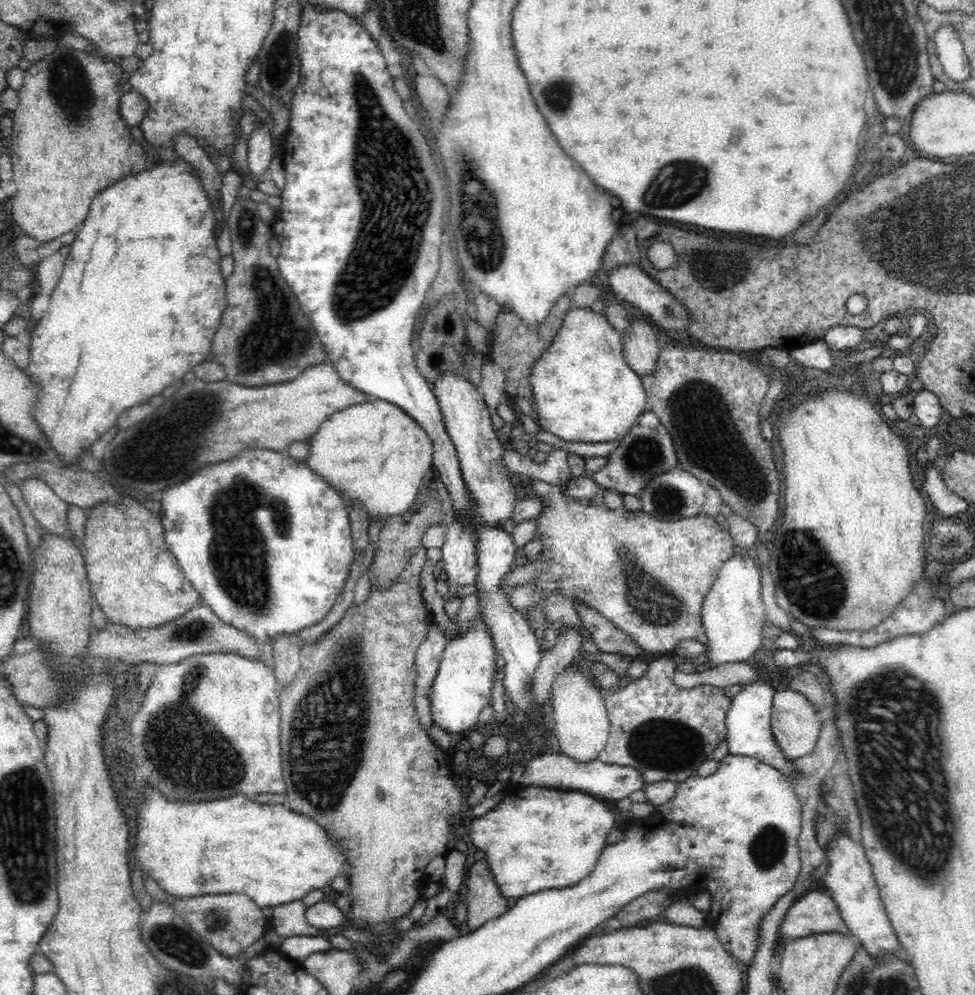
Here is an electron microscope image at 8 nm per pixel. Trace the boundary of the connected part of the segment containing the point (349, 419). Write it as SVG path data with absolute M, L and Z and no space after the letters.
M369 399L367 403L341 411L330 416L328 422L322 423L316 434L311 436L307 442L308 454L302 463L324 479L340 499L346 497L350 501L351 507L346 507L348 512L358 502L369 522L379 522L384 528L392 518L398 518L413 509L423 481L432 475L432 441L411 416L390 402Z

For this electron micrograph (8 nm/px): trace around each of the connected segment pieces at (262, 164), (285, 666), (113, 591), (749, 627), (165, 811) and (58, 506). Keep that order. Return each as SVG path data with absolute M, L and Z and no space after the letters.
M269 123L257 124L247 143L247 160L253 176L262 174L270 166L270 161L275 154L272 144L274 142L270 135Z
M300 630L294 634L284 634L273 639L273 671L277 680L276 690L280 692L286 684L294 680L300 670L303 640L298 637Z
M126 498L121 505L100 503L87 510L83 559L91 594L109 622L130 630L153 629L203 604L200 593L178 566L165 541L161 515Z
M735 553L722 567L703 600L702 622L706 629L710 664L749 662L761 648L765 612L761 599L761 574L758 563L746 554Z
M146 788L144 792L144 804L140 806L140 818L138 818L138 834L136 834L136 848L134 848L132 859L137 860L145 876L152 876L158 883L158 886L164 893L172 896L175 900L190 900L190 898L198 898L198 896L220 896L219 894L246 894L256 906L260 909L264 907L284 906L292 904L292 902L302 902L302 898L307 896L309 892L316 889L322 890L326 886L330 886L332 881L339 874L345 873L349 866L349 860L345 856L345 848L338 850L341 844L334 840L330 844L328 836L322 827L316 824L315 820L302 816L292 811L286 804L278 806L268 806L264 801L259 804L250 802L250 798L246 796L232 796L226 800L214 800L214 802L194 802L194 804L178 804L178 802L168 802L162 794L158 794L152 788Z
M30 476L20 482L24 500L35 519L45 530L65 535L67 532L67 502L64 502L41 478Z

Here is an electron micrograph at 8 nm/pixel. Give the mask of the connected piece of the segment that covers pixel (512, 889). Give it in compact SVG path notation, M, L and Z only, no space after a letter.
M508 784L506 799L470 826L470 842L484 850L502 896L522 898L544 890L564 890L586 878L598 857L610 844L606 838L617 825L613 805L578 791L556 788L524 788Z

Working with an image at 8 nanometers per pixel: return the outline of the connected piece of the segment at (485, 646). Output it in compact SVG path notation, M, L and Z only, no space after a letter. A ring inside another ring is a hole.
M479 610L480 617L474 620L466 631L460 630L452 638L446 640L443 656L439 666L439 673L435 678L433 687L429 690L431 700L432 718L438 726L442 726L448 734L469 732L474 726L478 726L478 716L484 708L492 705L492 688L495 679L496 654L494 641L487 629L485 618Z

